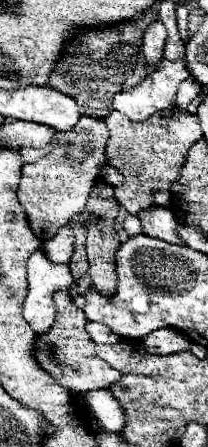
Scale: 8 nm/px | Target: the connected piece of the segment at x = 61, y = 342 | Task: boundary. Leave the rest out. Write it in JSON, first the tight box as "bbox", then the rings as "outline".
{"bbox":[36,290,120,392],"outline":[[[58,290],[54,292],[56,302],[56,322],[50,332],[36,338],[36,360],[46,372],[50,372],[60,386],[72,390],[72,392],[88,392],[88,390],[100,390],[110,388],[120,380],[120,374],[102,358],[96,356],[96,344],[90,340],[86,332],[86,316],[80,308],[74,306],[74,302],[68,298],[66,292]]]}

